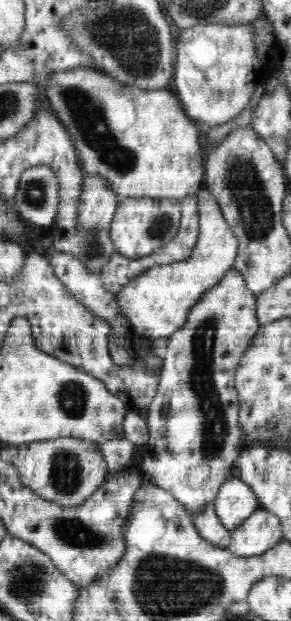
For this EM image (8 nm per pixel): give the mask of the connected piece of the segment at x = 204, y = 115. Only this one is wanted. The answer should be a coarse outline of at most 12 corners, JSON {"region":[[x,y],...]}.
{"region":[[252,24],[180,30],[172,89],[214,127],[264,68]]}

